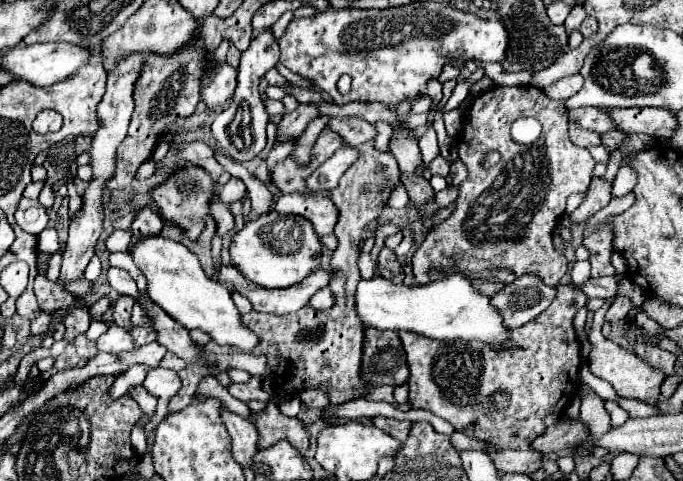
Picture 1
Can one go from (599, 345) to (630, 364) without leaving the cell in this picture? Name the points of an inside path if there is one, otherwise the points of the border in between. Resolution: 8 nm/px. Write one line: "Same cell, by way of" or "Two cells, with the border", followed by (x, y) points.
Same cell, by way of (615, 352)

